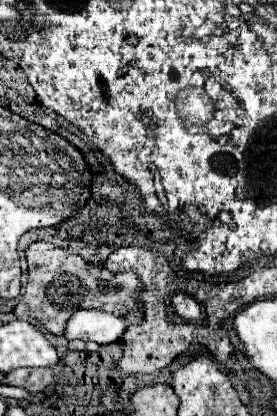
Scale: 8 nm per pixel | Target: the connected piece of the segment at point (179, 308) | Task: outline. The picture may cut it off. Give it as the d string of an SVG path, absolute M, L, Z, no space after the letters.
M173 294L169 298L171 304L171 312L187 322L197 322L199 320L199 310L197 310L197 302L187 296L187 294Z

